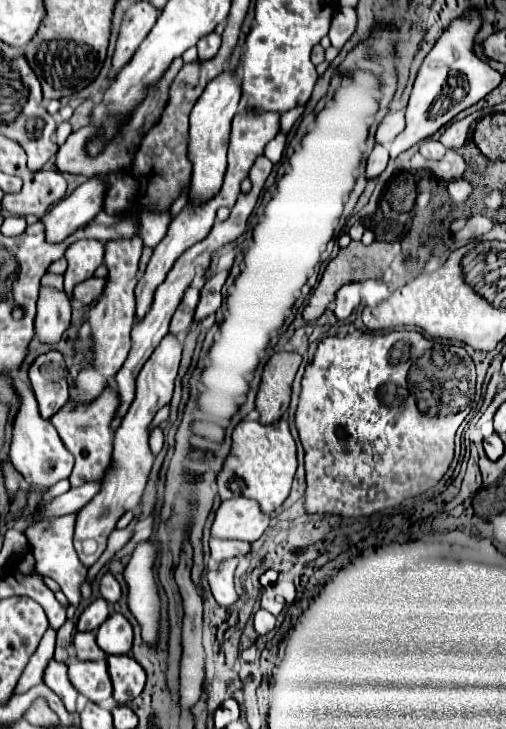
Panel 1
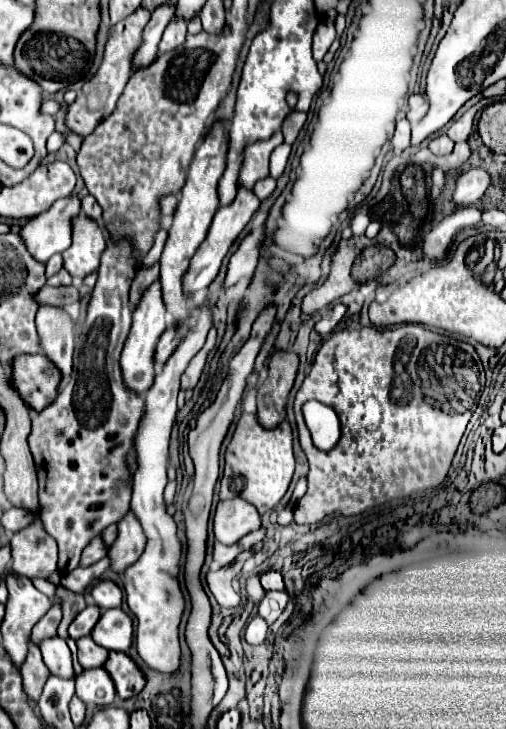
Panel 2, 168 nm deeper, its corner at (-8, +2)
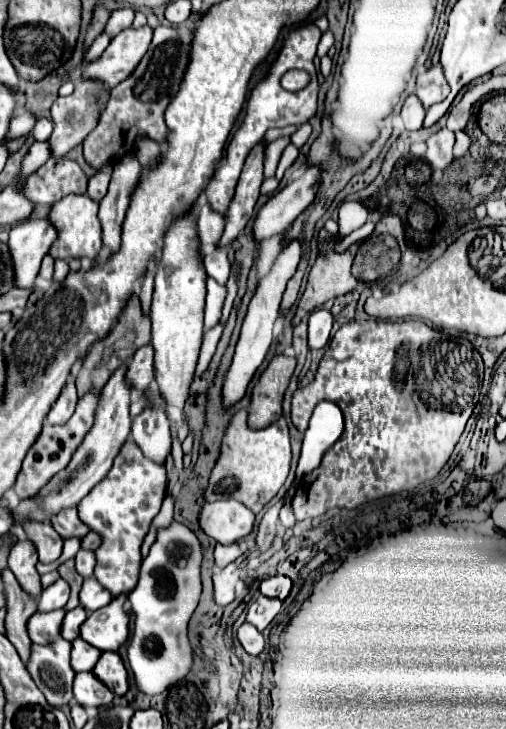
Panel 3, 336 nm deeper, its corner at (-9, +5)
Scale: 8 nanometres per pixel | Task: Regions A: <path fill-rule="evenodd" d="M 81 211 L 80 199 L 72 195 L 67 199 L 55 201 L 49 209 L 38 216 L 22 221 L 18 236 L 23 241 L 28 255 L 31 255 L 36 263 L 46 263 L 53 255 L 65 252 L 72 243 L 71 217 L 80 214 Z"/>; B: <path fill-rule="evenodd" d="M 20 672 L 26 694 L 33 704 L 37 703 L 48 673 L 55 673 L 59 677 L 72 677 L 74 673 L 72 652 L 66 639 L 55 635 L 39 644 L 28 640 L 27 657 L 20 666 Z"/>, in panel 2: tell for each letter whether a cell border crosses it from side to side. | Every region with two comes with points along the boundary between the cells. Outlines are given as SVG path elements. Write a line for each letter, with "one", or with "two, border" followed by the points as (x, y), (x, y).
A: one
B: two, border (38, 644), (42, 661), (49, 672)

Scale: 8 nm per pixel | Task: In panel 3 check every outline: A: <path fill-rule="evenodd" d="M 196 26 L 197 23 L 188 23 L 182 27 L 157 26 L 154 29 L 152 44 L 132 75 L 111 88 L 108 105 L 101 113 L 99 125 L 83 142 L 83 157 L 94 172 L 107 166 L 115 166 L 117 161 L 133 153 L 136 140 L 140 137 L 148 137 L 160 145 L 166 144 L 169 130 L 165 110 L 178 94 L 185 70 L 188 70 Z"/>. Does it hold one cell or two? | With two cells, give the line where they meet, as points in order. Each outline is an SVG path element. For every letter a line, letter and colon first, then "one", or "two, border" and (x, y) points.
A: one

